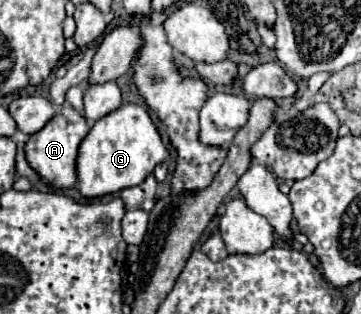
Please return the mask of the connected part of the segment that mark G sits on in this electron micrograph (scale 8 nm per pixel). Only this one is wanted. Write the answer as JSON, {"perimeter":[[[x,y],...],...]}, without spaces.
{"perimeter":[[[126,102],[114,112],[100,118],[78,152],[78,190],[86,198],[118,192],[140,184],[156,164],[168,158],[168,148],[162,142],[158,128],[154,126],[148,110],[142,104]]]}

